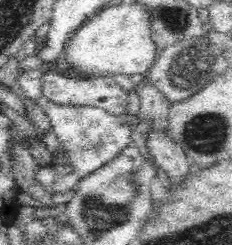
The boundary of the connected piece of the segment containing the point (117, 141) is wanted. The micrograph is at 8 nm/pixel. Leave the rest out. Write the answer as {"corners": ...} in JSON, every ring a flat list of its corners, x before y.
{"corners":[[29,69,24,73,18,73,17,79,23,90,23,97,31,99,41,107,50,119,51,130,58,137,60,144,63,148,68,148,68,161,75,171,66,176,57,176,54,185,56,190,63,193,59,199,61,204,69,204,69,201,76,194,75,188,82,177,111,163,120,154,120,151,127,147,133,127,131,127,126,113,113,115,99,107,53,103,42,92,41,75,42,69]]}

